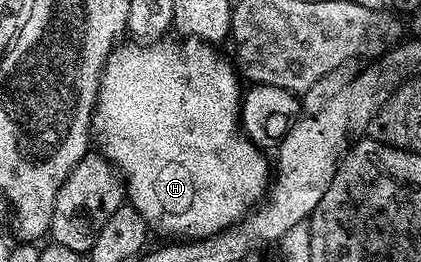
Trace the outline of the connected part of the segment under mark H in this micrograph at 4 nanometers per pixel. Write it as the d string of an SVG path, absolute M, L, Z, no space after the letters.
M128 40L125 46L113 45L100 74L100 87L96 93L96 104L92 112L92 134L98 145L99 153L122 175L127 201L142 216L149 231L169 234L172 240L199 240L212 238L215 234L223 234L232 229L267 195L270 185L270 162L265 151L255 146L240 125L240 100L242 97L241 75L235 65L219 54L215 45L199 40L168 42L161 40L147 44L137 44Z

